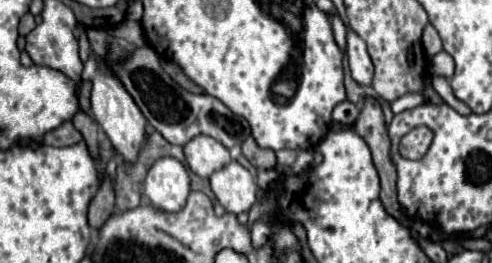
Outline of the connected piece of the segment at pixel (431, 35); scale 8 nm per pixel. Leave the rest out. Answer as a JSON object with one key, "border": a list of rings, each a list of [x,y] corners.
{"border":[[[428,24],[428,26],[426,26],[426,30],[424,30],[424,36],[422,36],[422,46],[424,46],[424,50],[426,50],[428,58],[432,58],[434,54],[438,54],[438,52],[442,50],[440,36],[438,36],[438,32],[434,30],[434,26],[432,26],[432,24]]]}

